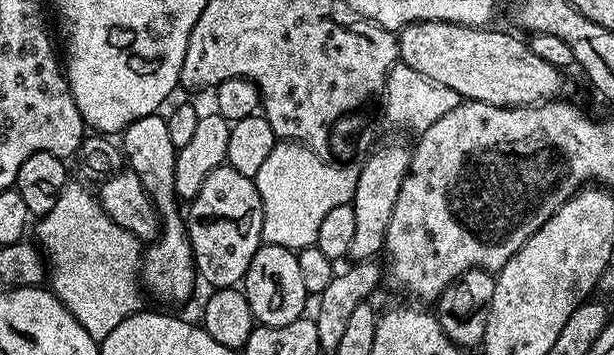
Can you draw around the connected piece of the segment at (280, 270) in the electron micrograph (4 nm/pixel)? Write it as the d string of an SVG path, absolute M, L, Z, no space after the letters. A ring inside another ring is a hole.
M266 242L260 244L249 270L243 275L242 290L249 298L256 321L265 326L289 326L289 322L300 319L307 308L309 293L297 266L297 255L292 249Z

